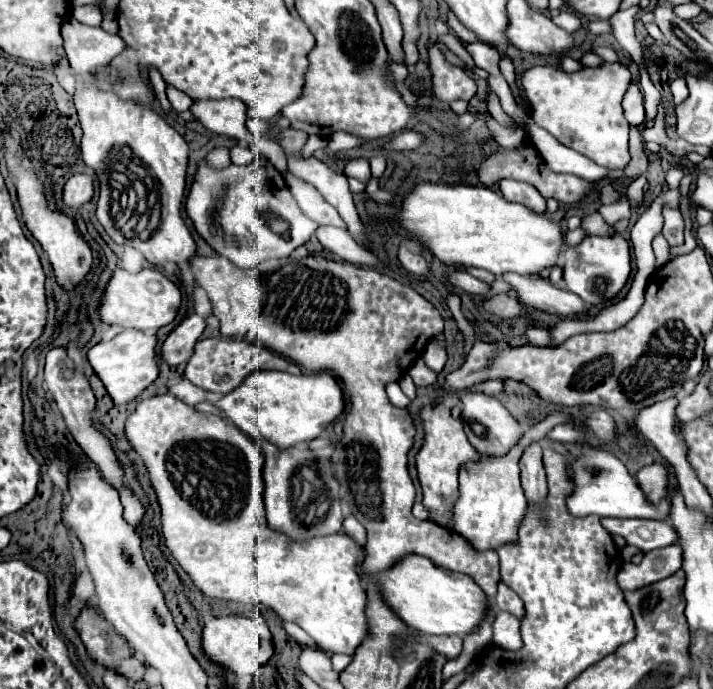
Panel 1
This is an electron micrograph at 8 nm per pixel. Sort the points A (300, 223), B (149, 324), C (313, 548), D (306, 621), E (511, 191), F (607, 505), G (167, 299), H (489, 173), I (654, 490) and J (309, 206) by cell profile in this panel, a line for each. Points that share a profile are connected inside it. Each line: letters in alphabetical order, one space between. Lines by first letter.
A
B G
C D
E
F
H
I
J

